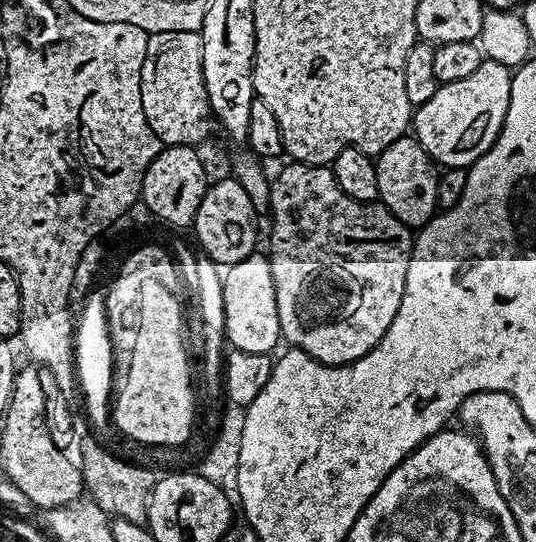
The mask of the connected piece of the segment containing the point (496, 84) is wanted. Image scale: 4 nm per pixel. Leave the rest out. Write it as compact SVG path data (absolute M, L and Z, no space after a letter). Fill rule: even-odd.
M486 58L470 78L439 85L434 98L415 109L411 131L437 165L468 168L492 148L509 109L511 73L504 64Z

